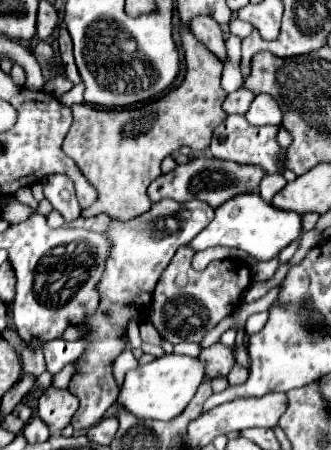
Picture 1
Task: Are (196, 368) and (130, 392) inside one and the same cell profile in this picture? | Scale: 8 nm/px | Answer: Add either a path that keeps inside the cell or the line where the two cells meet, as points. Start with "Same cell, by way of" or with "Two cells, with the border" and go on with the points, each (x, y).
Same cell, by way of (185, 383)

